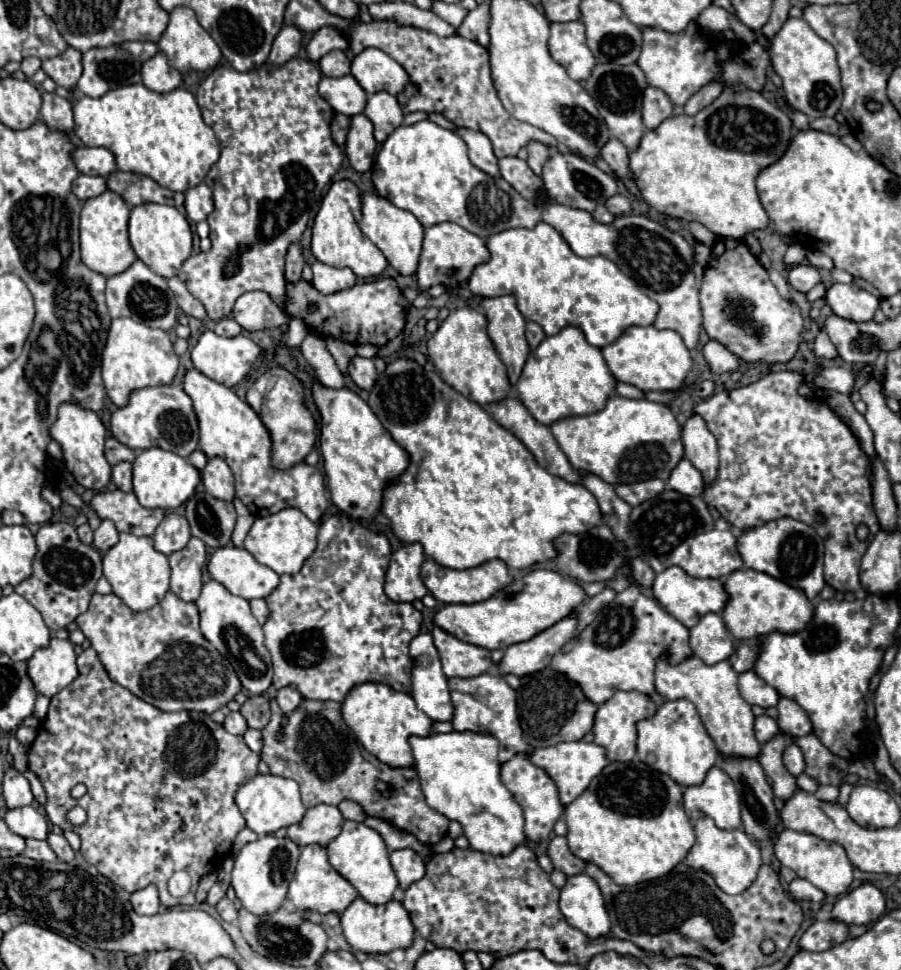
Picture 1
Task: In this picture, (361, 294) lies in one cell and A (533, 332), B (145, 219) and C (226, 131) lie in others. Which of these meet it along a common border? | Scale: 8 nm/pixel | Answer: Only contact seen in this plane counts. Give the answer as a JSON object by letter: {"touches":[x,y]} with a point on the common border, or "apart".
{"A":"apart","B":"apart","C":{"touches":[285,294]}}

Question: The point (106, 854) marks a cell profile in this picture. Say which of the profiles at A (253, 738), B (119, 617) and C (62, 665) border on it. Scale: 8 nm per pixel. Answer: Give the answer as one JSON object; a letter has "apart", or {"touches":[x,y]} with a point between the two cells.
{"A":{"touches":[248,746]},"B":{"touches":[138,695]},"C":{"touches":[72,680]}}

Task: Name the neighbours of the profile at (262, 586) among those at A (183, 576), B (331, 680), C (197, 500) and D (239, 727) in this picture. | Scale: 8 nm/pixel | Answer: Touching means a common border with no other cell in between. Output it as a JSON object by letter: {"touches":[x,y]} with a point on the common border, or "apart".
{"A":{"touches":[206,564]},"B":{"touches":[274,588]},"C":{"touches":[221,547]},"D":"apart"}

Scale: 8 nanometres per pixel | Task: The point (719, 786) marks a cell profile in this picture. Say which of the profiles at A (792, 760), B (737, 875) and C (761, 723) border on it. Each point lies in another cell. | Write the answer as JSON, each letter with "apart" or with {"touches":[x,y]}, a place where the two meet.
{"A":"apart","B":{"touches":[716,824]},"C":"apart"}

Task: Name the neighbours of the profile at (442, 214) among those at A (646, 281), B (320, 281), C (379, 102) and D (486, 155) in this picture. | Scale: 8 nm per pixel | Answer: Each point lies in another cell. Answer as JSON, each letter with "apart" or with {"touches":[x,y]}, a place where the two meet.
{"A":{"touches":[541,213]},"B":"apart","C":{"touches":[392,131]},"D":{"touches":[470,159]}}

